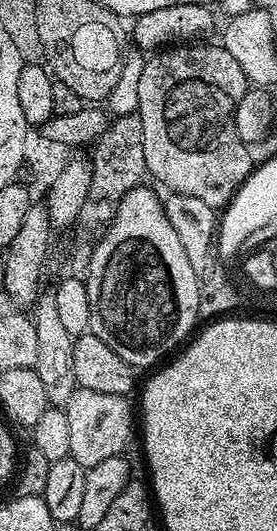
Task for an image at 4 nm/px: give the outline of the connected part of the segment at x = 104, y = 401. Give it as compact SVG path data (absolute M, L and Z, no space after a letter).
M78 387L71 393L70 400L63 406L67 415L68 427L71 432L71 447L68 458L79 461L79 465L91 468L99 465L99 461L107 461L107 457L125 455L128 452L129 442L135 435L135 407L129 404L130 400L115 393L95 393L95 389Z

